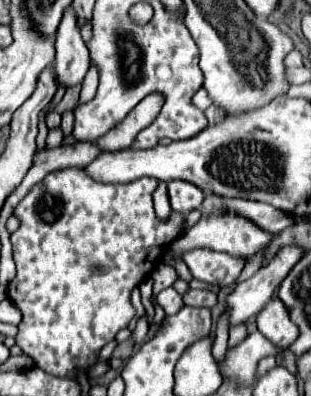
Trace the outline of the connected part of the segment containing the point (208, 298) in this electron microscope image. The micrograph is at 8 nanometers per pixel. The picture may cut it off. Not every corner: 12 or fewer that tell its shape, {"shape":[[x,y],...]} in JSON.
{"shape":[[189,289],[185,305],[213,307],[217,295],[209,289]]}

